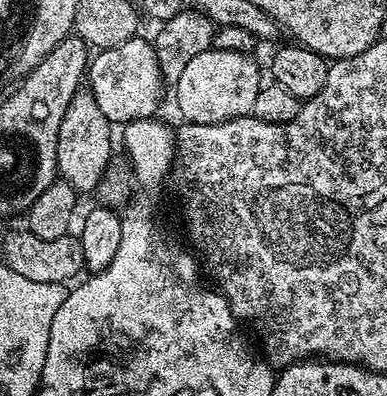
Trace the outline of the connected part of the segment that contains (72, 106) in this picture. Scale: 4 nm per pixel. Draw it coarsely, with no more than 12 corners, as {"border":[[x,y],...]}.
{"border":[[89,89],[60,121],[56,165],[76,193],[101,184],[112,125]]}

